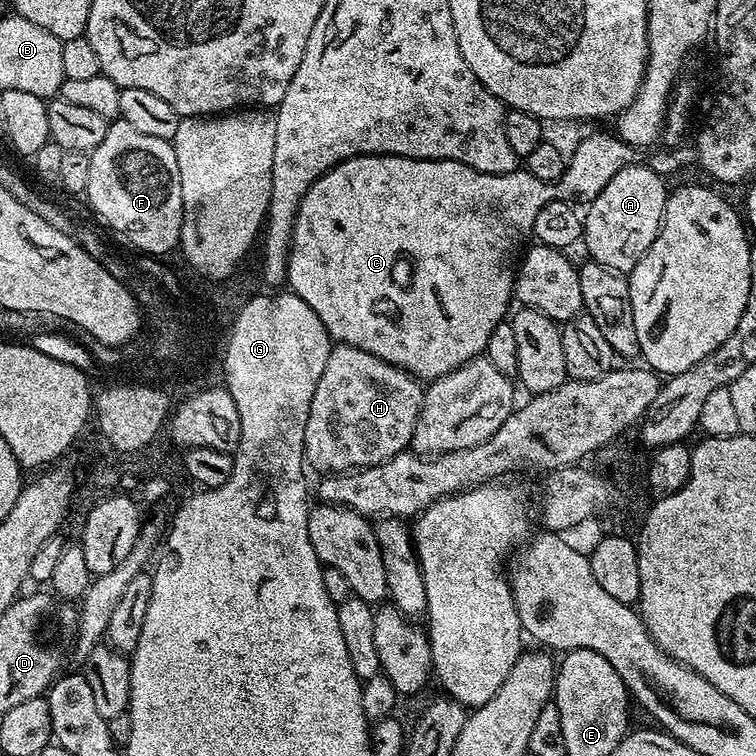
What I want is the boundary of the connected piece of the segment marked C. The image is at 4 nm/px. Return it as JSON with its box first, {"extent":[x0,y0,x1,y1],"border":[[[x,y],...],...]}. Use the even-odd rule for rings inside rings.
{"extent":[287,156,558,382],"border":[[[351,156],[348,160],[334,165],[326,174],[319,176],[300,200],[300,209],[296,215],[294,230],[292,231],[292,249],[288,251],[287,287],[295,292],[298,298],[302,298],[302,302],[306,302],[306,306],[310,306],[310,310],[314,310],[314,314],[318,314],[318,318],[322,318],[322,326],[326,326],[329,337],[333,341],[366,350],[370,354],[382,358],[384,363],[393,364],[401,368],[402,371],[409,372],[411,376],[415,376],[421,382],[431,382],[440,379],[462,366],[468,360],[479,357],[484,352],[486,342],[490,342],[490,334],[494,334],[494,326],[505,323],[506,317],[510,312],[508,303],[513,303],[514,300],[516,269],[518,261],[522,256],[522,249],[525,247],[524,239],[529,239],[532,236],[532,218],[538,214],[538,210],[542,210],[542,206],[546,206],[546,202],[557,199],[558,192],[556,190],[558,190],[556,184],[542,182],[542,178],[534,178],[534,174],[530,174],[527,170],[517,170],[510,174],[486,174],[485,172],[474,170],[462,162],[454,162],[453,160],[415,160],[405,156]]]}

